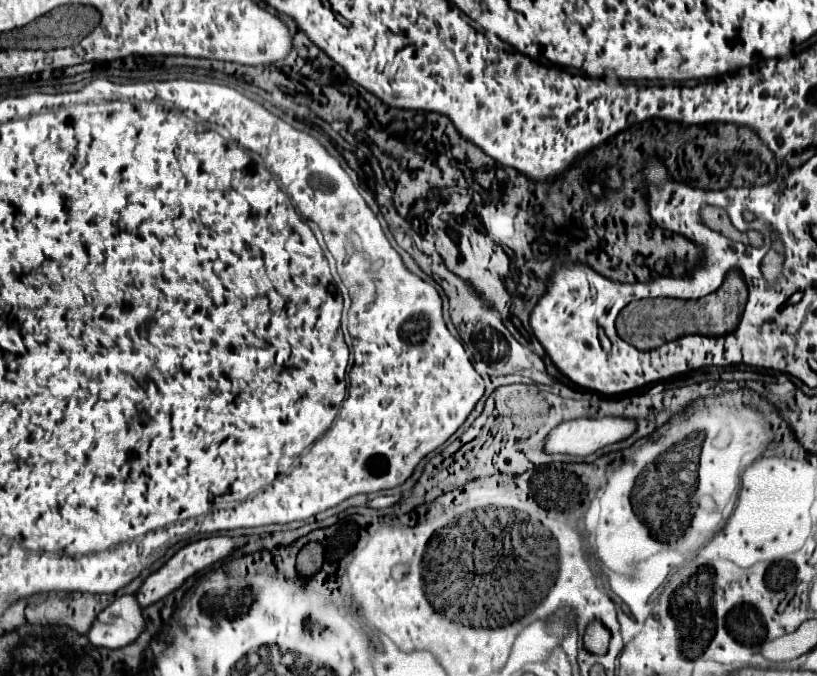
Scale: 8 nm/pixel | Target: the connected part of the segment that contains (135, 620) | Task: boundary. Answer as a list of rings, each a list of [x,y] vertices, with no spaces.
[[[134,594],[120,596],[104,608],[92,624],[88,638],[94,646],[124,648],[132,644],[146,628],[144,610]]]

